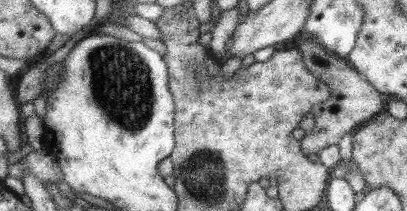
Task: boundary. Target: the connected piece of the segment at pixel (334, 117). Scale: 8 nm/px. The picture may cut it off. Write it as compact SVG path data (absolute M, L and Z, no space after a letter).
M298 35L286 42L286 48L296 48L302 53L306 68L322 82L330 87L328 100L315 104L311 113L315 118L315 127L301 141L301 151L307 157L317 157L319 152L330 145L337 145L344 134L353 134L366 122L370 122L379 112L385 110L388 95L378 92L366 77L361 75L347 59L326 50L316 39L306 35Z

